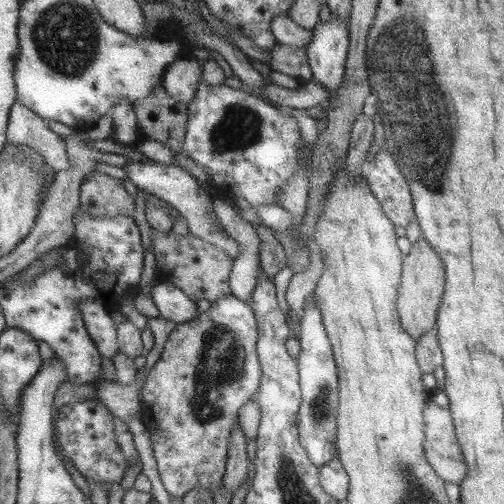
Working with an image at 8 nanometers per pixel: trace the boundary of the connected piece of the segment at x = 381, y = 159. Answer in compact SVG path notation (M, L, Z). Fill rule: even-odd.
M386 148L380 149L370 162L366 162L363 176L388 218L396 227L406 229L416 216L410 183L396 159Z

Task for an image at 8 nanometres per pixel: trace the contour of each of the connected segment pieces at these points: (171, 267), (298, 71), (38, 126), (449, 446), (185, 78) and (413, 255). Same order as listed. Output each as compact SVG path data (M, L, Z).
M152 229L151 244L156 255L157 277L181 288L194 301L209 300L211 303L232 294L229 278L234 259L226 256L215 244L198 238L195 234L177 234Z
M277 45L269 52L272 56L272 70L283 72L299 80L311 80L312 71L307 58L306 49L298 49L292 46Z
M18 100L11 106L7 142L33 148L56 172L73 166L64 137L50 129L48 119L38 117Z
M429 401L424 414L426 459L445 483L460 486L468 476L468 466L457 441L450 409Z
M177 59L167 67L162 85L177 103L188 105L194 98L202 72L202 65L196 59Z
M420 235L419 241L412 243L410 252L403 256L403 275L397 298L397 311L402 328L414 339L419 340L425 332L435 330L438 311L445 291L446 273L443 261L431 244Z

